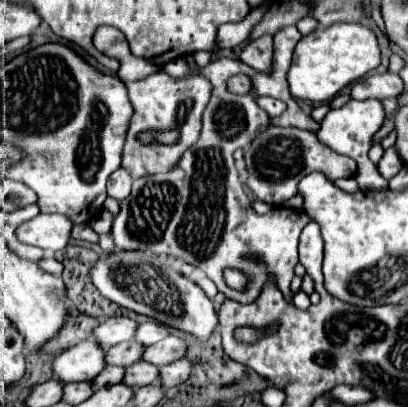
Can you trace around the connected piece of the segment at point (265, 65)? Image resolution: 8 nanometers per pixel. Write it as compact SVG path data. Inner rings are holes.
M262 36L258 40L252 40L246 44L246 48L240 54L240 60L254 68L256 72L270 74L274 68L274 48L272 48L272 36Z

